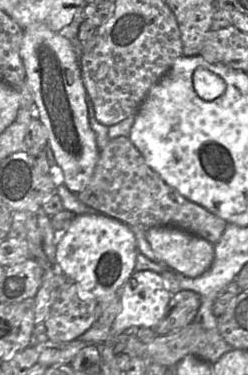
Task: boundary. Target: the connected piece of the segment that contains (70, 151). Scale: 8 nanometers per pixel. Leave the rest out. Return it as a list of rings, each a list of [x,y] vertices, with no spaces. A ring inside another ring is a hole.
[[[29,26],[23,29],[20,57],[35,101],[35,114],[47,130],[47,145],[61,170],[59,182],[78,194],[93,176],[99,149],[89,122],[87,91],[75,47],[69,39],[45,26]]]

